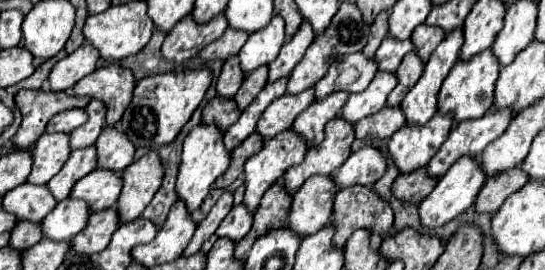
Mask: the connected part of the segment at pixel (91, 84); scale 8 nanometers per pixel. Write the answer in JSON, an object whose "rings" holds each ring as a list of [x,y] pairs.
{"rings":[[[108,64],[96,72],[84,76],[74,88],[72,94],[78,98],[98,98],[106,106],[106,126],[116,126],[122,118],[134,90],[134,76],[128,68],[120,64]]]}

